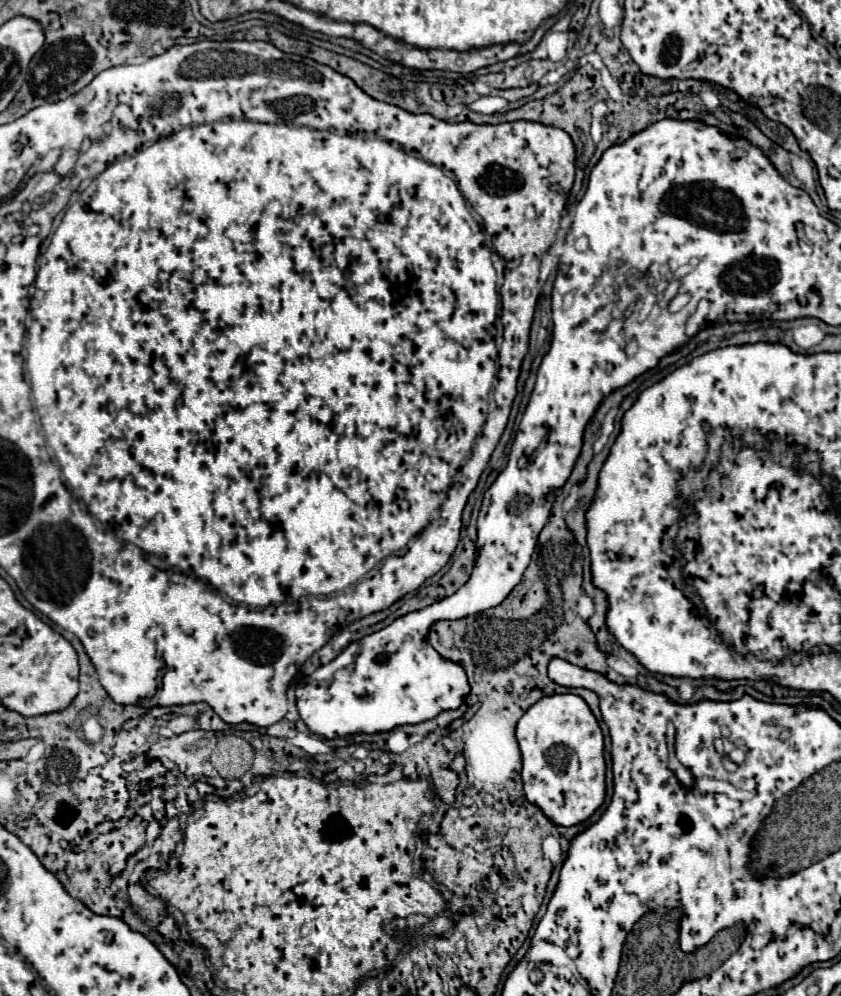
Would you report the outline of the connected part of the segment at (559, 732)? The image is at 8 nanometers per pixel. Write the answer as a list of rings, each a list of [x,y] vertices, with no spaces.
[[[555,693],[531,705],[517,723],[517,741],[523,755],[523,789],[525,799],[555,821],[557,825],[577,825],[589,819],[605,799],[605,759],[603,759],[603,733],[589,705],[573,693]]]

